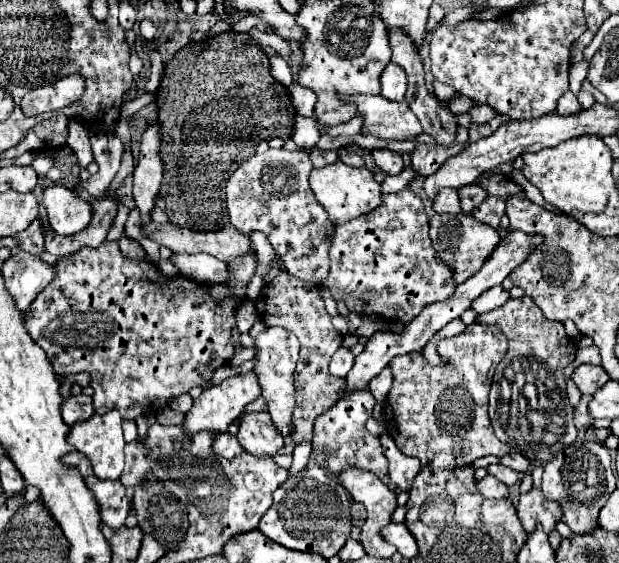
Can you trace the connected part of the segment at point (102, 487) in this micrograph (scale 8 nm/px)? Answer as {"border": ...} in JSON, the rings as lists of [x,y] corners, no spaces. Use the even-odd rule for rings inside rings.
{"border":[[[67,453],[61,457],[61,461],[67,467],[73,467],[81,473],[87,489],[91,489],[95,501],[99,503],[101,521],[109,525],[111,529],[119,529],[125,523],[125,517],[129,513],[129,501],[125,497],[125,487],[119,481],[103,481],[97,479],[87,457],[81,453]]]}

